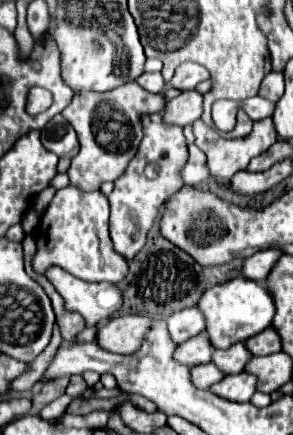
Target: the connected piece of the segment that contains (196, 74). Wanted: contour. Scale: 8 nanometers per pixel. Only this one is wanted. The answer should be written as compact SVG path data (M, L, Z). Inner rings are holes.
M184 62L176 68L176 74L170 80L170 86L176 90L192 90L192 88L196 88L198 82L208 80L208 78L210 78L210 74L204 66L194 64L194 62Z

